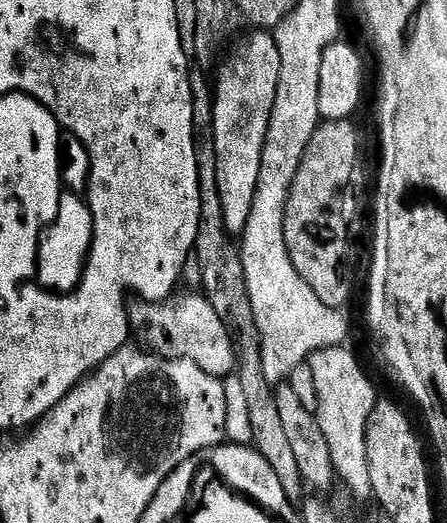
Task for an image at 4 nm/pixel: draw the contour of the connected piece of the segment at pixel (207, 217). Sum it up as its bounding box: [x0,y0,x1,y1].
[189,67,307,503]

